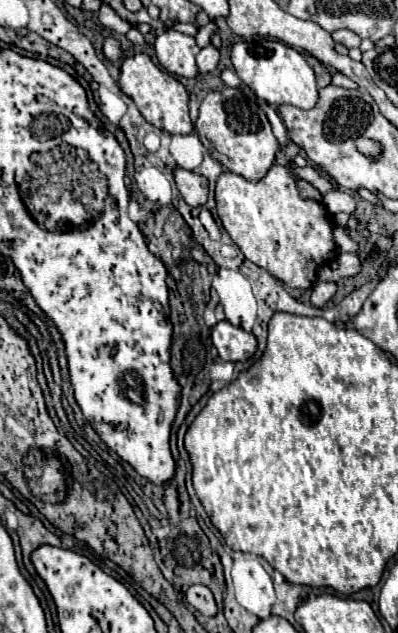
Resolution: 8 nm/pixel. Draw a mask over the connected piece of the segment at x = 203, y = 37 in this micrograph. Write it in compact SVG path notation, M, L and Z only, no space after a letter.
M211 20L207 26L203 26L203 28L199 28L199 32L197 32L197 36L195 36L195 40L197 40L197 44L199 44L199 48L203 48L203 46L207 46L209 42L211 42L211 38L213 38L213 34L217 32L219 28L217 28L217 24L215 24L215 20Z

